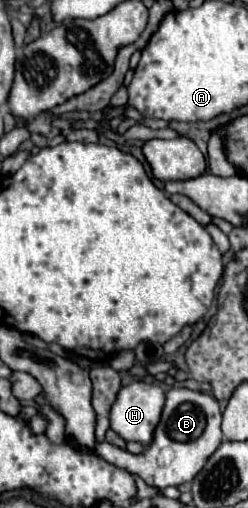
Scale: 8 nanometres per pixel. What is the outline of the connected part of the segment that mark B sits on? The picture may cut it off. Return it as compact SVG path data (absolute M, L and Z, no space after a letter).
M171 388L167 392L167 402L163 406L161 422L155 428L153 442L149 444L149 448L145 448L143 454L133 456L127 450L119 450L117 446L107 442L95 444L95 452L109 464L135 472L149 486L163 490L167 486L181 486L185 482L191 482L201 472L209 456L217 450L221 440L223 434L219 402L205 392L193 392L189 388Z

